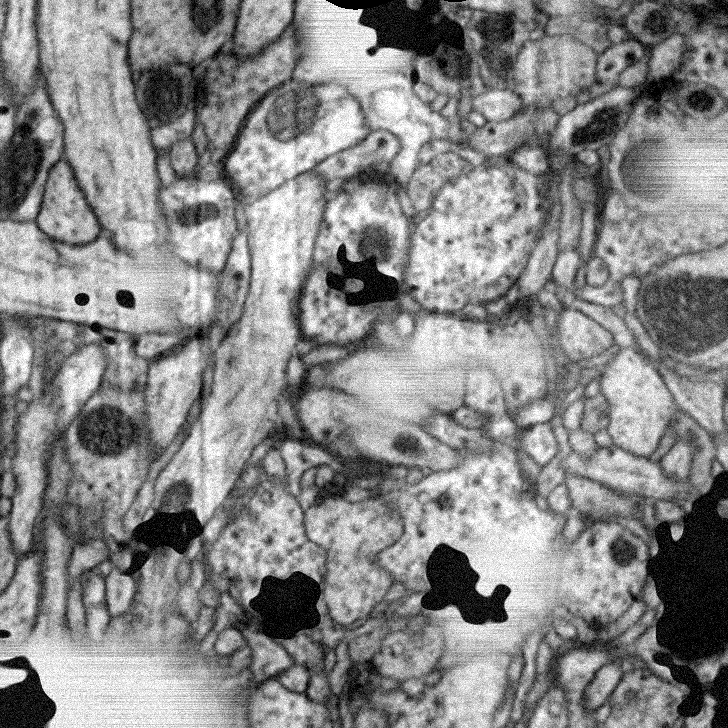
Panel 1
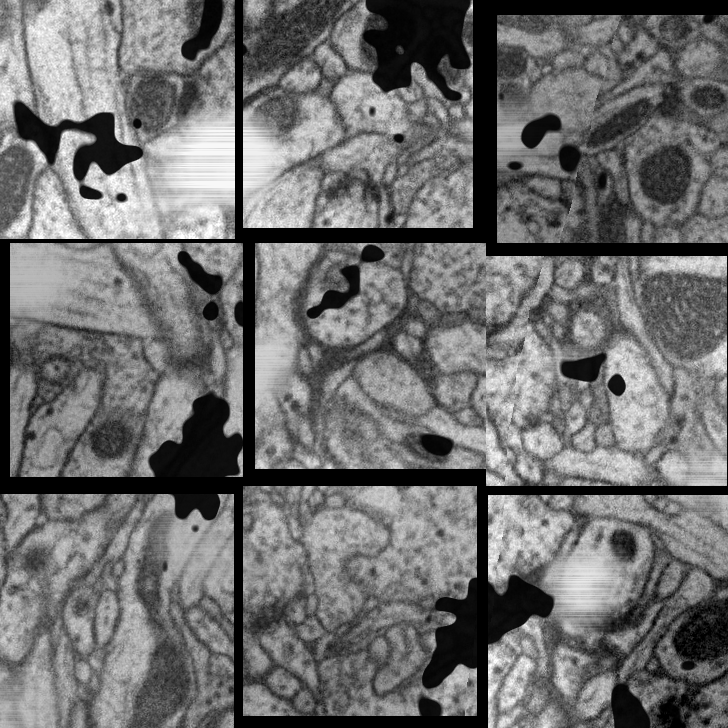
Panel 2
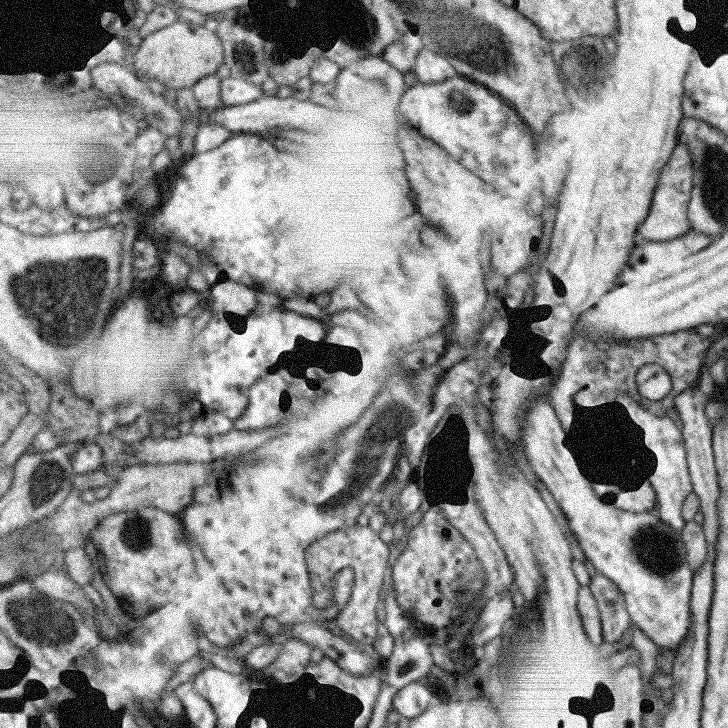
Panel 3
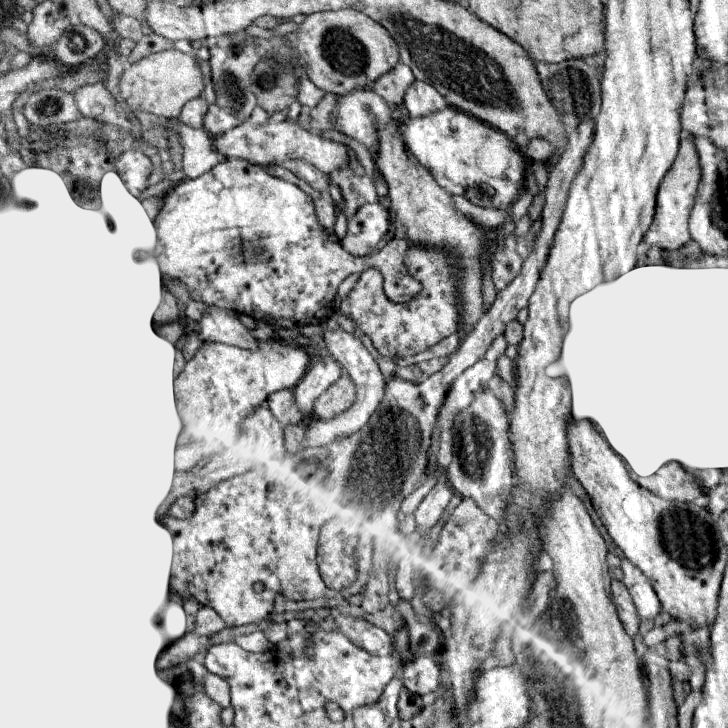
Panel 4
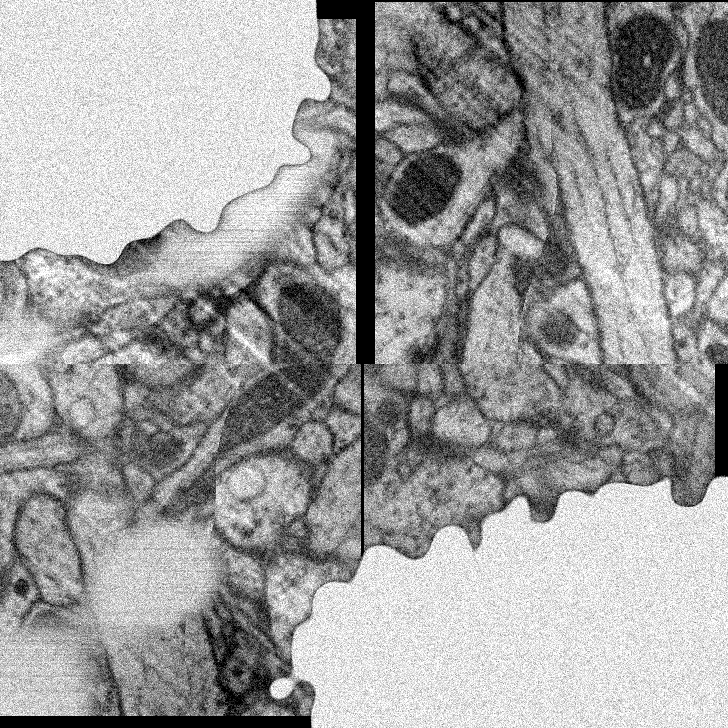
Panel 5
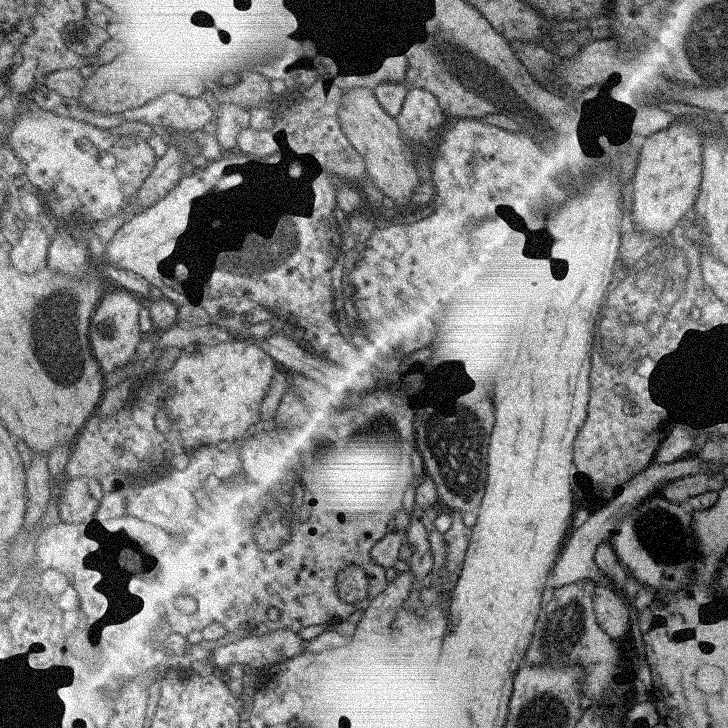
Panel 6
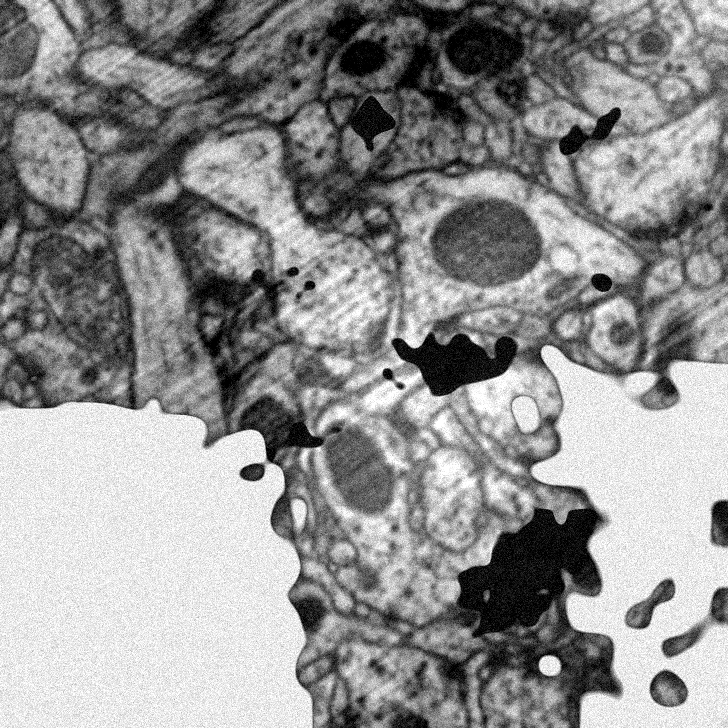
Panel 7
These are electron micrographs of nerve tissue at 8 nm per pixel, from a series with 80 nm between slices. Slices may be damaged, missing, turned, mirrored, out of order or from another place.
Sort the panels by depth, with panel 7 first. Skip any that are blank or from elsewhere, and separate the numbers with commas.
7, 6, 5, 4, 3, 2, 1

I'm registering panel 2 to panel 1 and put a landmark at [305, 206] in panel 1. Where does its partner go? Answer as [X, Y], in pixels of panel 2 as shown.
[289, 206]

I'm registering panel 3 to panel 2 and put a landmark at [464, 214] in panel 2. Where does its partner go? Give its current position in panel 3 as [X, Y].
[269, 196]

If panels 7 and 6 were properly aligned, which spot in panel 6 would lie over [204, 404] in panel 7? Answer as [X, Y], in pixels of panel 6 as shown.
[517, 411]

